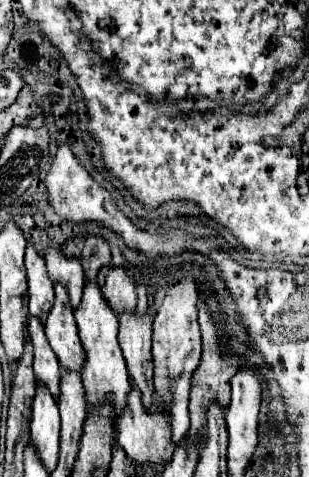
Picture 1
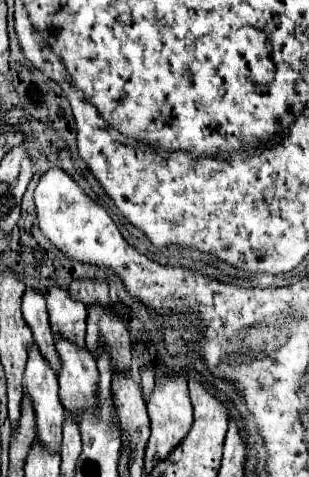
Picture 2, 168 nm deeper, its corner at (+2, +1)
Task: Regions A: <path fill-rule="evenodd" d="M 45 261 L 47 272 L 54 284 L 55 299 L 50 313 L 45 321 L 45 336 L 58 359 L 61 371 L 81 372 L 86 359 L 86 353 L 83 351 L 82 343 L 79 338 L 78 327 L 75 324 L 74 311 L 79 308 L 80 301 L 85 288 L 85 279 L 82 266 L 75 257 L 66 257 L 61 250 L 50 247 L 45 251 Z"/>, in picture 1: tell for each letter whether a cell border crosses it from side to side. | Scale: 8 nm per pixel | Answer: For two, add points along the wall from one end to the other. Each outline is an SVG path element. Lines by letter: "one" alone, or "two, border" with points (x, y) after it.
A: two, border (54, 285), (59, 283), (66, 290), (69, 306), (73, 311)

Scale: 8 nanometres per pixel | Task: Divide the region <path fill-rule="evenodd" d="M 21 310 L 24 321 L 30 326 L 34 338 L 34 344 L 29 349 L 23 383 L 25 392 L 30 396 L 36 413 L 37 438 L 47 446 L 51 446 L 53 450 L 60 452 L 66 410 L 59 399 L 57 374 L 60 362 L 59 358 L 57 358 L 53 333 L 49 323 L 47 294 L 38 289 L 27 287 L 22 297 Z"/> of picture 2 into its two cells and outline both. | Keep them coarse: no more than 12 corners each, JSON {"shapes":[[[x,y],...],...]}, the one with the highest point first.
{"shapes":[[[27,287],[21,305],[34,342],[58,374],[47,294]],[[35,342],[23,383],[37,438],[60,452],[66,410],[59,381]]]}

